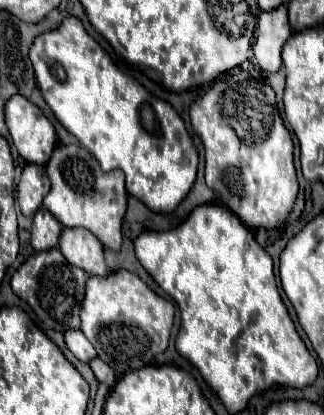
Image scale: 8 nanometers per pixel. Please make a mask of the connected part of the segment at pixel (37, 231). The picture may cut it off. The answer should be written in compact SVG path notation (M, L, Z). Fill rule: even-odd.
M39 208L35 218L33 218L33 228L31 228L31 246L41 252L41 250L51 250L57 246L59 236L61 236L63 226L59 220L45 208Z

